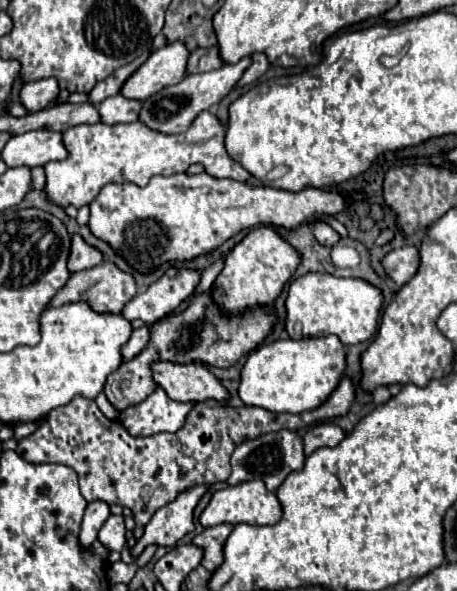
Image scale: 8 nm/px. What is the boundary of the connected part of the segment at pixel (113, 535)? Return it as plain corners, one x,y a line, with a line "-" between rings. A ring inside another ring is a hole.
110,514
110,518
102,524
102,528
98,530
98,540
110,548
110,550
116,550
120,552
124,546
126,546
126,526
124,526
124,516
116,516
116,514

